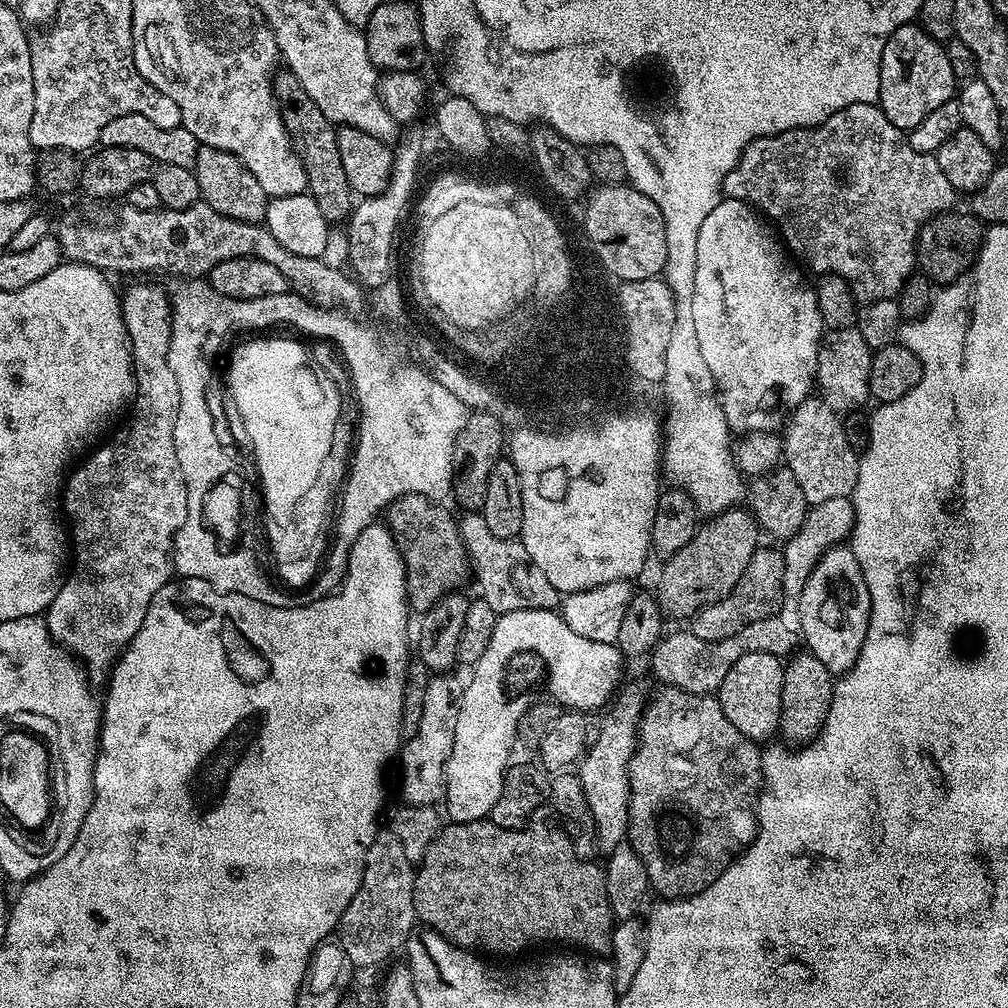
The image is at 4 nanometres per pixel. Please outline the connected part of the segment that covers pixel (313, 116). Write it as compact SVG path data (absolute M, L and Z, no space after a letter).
M280 70L275 73L272 82L272 93L276 96L276 103L280 105L282 126L286 126L286 134L292 143L292 149L302 162L308 179L307 193L318 202L318 210L329 222L347 221L354 207L354 193L350 182L346 182L346 173L342 167L342 158L338 154L337 125L318 110L314 98L306 94L302 82L291 70Z

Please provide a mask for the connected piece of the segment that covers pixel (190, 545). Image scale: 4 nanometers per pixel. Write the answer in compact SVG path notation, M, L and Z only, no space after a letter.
M192 506L188 510L188 521L180 529L174 541L174 568L181 577L198 576L207 578L216 585L220 592L233 592L242 594L246 598L254 598L266 606L278 606L279 608L297 608L306 606L310 602L318 602L318 594L314 594L313 588L307 590L285 591L283 587L275 588L264 577L264 572L244 552L232 552L236 550L222 550L222 545L204 523L204 514L199 507Z

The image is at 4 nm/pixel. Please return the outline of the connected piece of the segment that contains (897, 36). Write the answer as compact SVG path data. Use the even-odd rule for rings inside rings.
M916 22L898 26L898 30L894 30L894 34L890 34L890 38L882 50L878 103L886 114L886 118L890 118L890 122L894 122L894 126L905 130L918 126L918 122L922 122L922 118L926 118L926 114L938 110L938 106L942 106L942 102L953 99L957 92L958 81L954 70L950 70L950 58L945 45L941 41L930 38L930 34L926 34L924 29Z

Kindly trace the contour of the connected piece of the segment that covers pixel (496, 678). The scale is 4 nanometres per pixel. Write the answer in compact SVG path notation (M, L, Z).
M539 608L497 615L490 646L471 669L472 681L465 686L464 692L462 688L458 700L460 709L454 726L454 750L450 754L450 762L446 762L446 790L442 801L446 816L448 811L447 819L454 824L465 824L491 817L494 802L498 802L498 794L502 794L504 774L510 767L508 755L516 744L518 722L526 710L537 703L536 691L540 687L549 688L556 695L554 700L557 705L591 714L595 708L603 709L617 695L624 664L626 658L615 643L594 642L590 638L582 638L582 634L574 634L559 611Z

